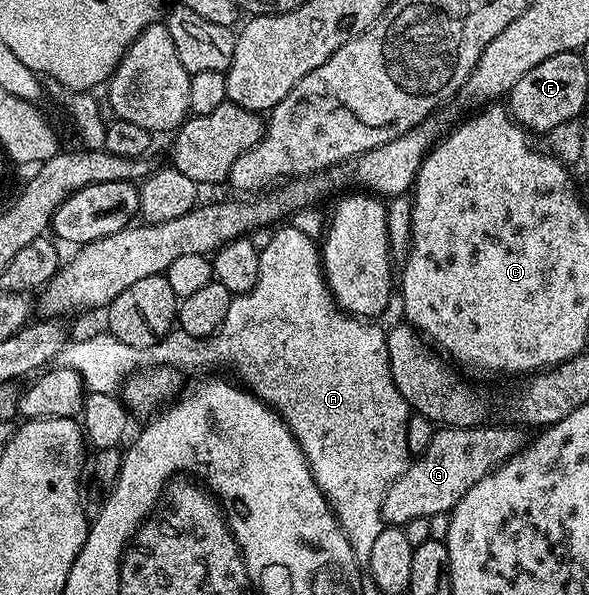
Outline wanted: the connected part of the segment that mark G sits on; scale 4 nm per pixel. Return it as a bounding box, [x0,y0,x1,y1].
[382,424,528,527]

